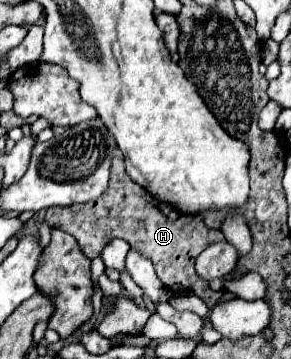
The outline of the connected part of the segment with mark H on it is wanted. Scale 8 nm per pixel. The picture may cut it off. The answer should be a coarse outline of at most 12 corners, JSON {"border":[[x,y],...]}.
{"border":[[112,153],[96,201],[50,207],[48,225],[98,257],[120,237],[172,293],[214,307],[194,261],[222,231],[160,209]]}

